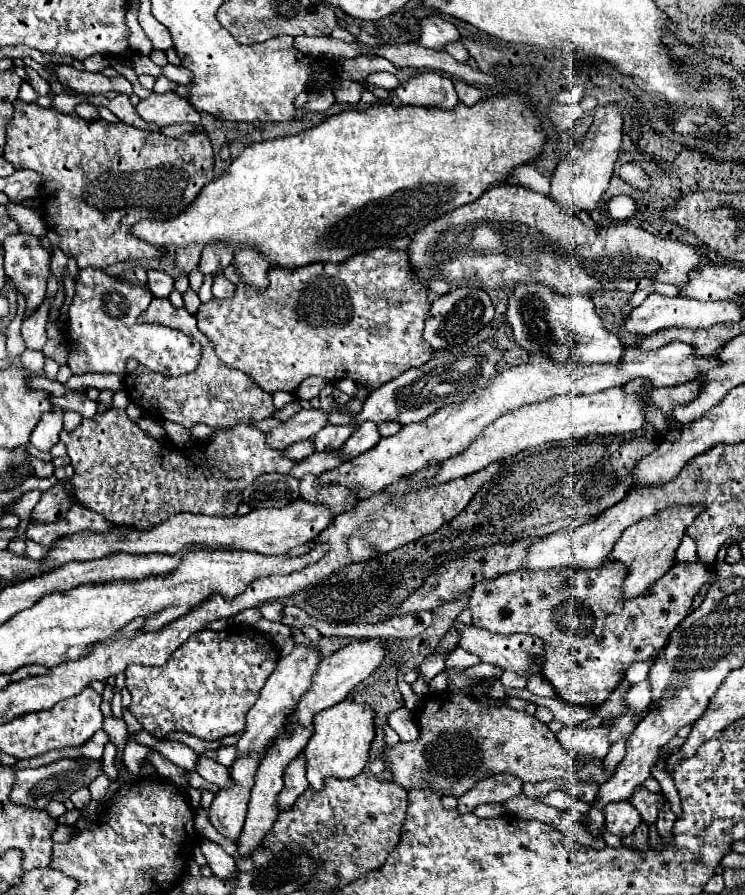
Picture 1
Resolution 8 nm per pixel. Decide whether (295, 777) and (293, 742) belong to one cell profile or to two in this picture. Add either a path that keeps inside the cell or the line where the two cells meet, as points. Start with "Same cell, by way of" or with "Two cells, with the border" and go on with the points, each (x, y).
Two cells, with the border (280, 810), (277, 807), (278, 796), (284, 787), (283, 775), (285, 769), (288, 768), (289, 763), (297, 755), (303, 752)

